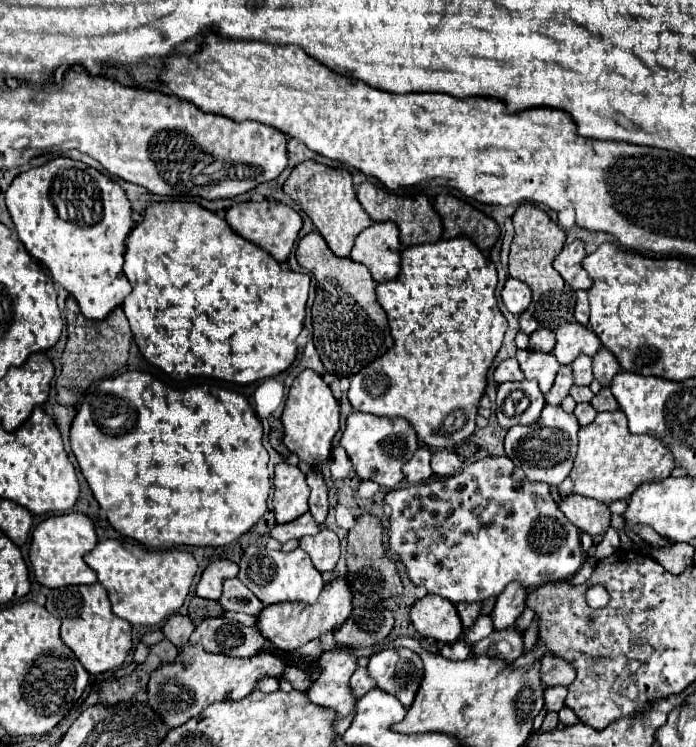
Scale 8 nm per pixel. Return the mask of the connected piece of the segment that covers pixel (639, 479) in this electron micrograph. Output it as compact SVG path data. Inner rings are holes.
M622 411L598 413L590 425L580 427L578 439L578 455L570 471L570 479L574 481L572 493L592 497L606 505L618 499L628 499L634 489L646 481L666 479L674 469L674 457L666 451L666 445L662 445L660 439L650 435L630 435Z

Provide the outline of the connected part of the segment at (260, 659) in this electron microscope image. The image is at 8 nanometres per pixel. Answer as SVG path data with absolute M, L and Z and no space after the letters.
M188 643L180 651L180 655L176 657L174 663L158 667L158 671L152 673L150 683L148 683L148 705L162 717L162 721L168 729L174 729L174 727L184 725L188 719L192 719L194 715L198 715L202 709L206 709L212 703L228 701L228 699L238 701L238 699L246 697L248 693L252 693L252 689L260 677L264 677L264 675L280 677L282 671L284 671L284 659L274 653L258 653L250 659L236 659L236 657L226 657L226 655L210 655L210 653L204 653L202 647L194 647Z

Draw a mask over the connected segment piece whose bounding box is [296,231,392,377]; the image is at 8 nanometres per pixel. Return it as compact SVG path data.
M318 231L300 239L298 263L316 277L316 299L312 305L314 345L328 373L352 377L392 347L388 317L376 299L376 283L370 271L350 257L336 257Z

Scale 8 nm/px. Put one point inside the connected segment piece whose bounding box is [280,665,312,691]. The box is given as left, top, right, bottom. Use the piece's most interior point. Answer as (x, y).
(296, 677)

